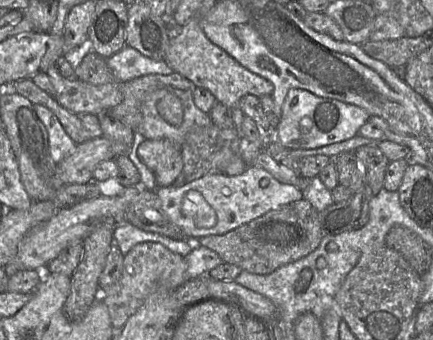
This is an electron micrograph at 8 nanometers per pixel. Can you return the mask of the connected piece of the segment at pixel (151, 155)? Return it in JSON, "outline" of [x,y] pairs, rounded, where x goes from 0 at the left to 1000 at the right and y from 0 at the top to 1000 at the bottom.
{"outline":[[[335,409],[316,450],[356,512],[363,550],[400,544],[423,497],[418,432],[386,409]]]}

